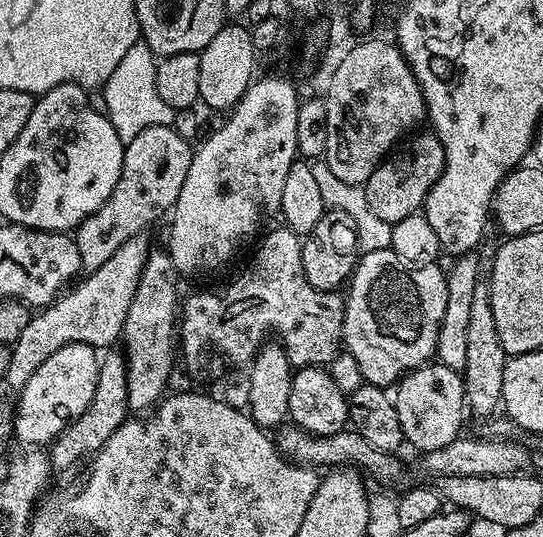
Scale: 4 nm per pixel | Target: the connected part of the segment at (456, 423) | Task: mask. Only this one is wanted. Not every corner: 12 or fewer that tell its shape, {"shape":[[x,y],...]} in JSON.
{"shape":[[412,369],[393,400],[403,441],[432,455],[460,436],[463,379]]}

